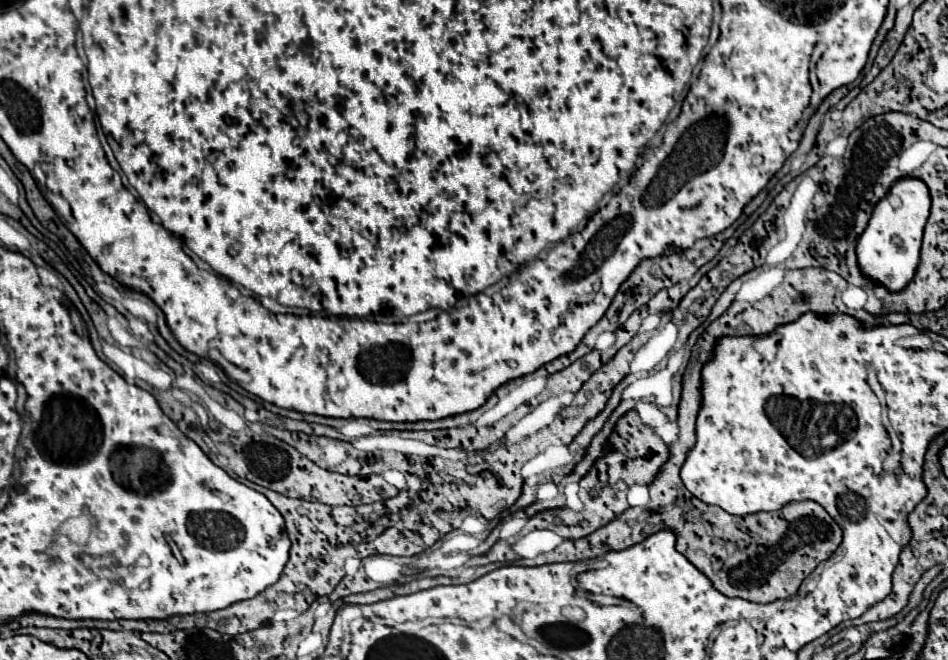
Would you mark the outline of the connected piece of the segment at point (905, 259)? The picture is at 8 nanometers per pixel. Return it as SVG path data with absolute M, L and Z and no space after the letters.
M902 178L878 202L868 228L858 240L856 256L862 276L870 282L884 286L890 292L902 292L916 274L920 262L922 230L930 212L930 194L922 180Z

